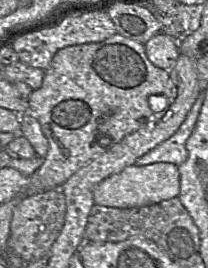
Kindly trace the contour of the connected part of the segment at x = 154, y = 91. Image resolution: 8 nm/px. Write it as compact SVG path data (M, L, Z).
M115 33L111 37L101 42L84 43L66 46L58 50L50 65L45 70L42 85L33 89L29 96L29 111L37 118L41 125L42 132L48 140L49 148L44 157L43 164L30 176L28 176L28 192L27 196L37 195L52 189L61 189L61 186L80 168L87 163L105 153L112 145L121 141L127 134L138 130L147 123L153 116L152 105L157 109L157 114L166 110L175 100L177 96L177 88L170 78L169 71L154 65L147 57L144 44Z

